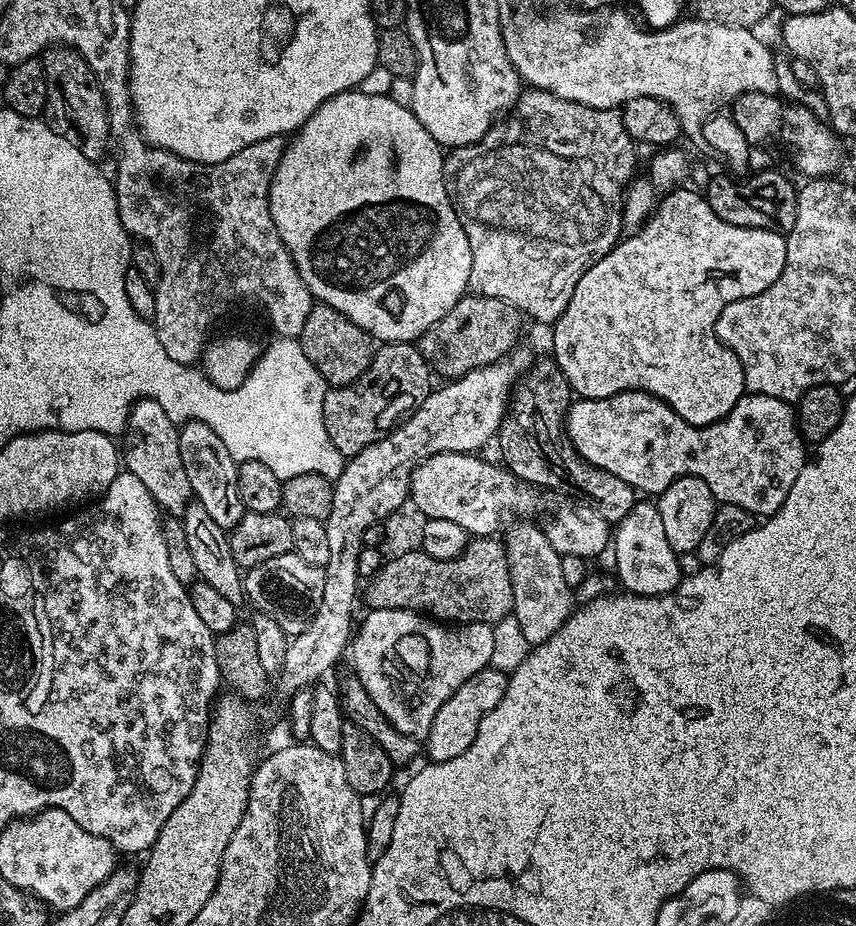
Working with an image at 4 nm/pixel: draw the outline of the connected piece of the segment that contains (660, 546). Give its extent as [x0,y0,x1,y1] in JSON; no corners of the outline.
[614,498,680,596]

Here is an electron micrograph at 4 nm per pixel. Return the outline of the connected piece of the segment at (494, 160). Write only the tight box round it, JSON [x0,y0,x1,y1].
[444,87,637,326]

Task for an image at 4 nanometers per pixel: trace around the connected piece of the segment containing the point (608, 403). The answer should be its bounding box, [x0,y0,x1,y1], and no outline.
[566,392,806,518]

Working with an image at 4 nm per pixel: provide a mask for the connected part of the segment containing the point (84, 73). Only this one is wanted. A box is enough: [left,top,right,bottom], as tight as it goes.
[42,46,110,162]

